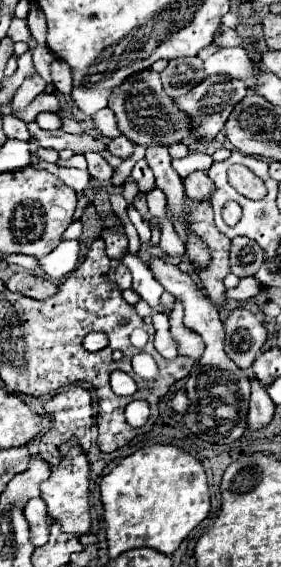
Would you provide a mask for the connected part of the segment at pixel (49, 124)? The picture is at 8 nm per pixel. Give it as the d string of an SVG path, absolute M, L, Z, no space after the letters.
M39 113L37 115L37 125L41 129L59 129L61 127L61 117L57 113Z

